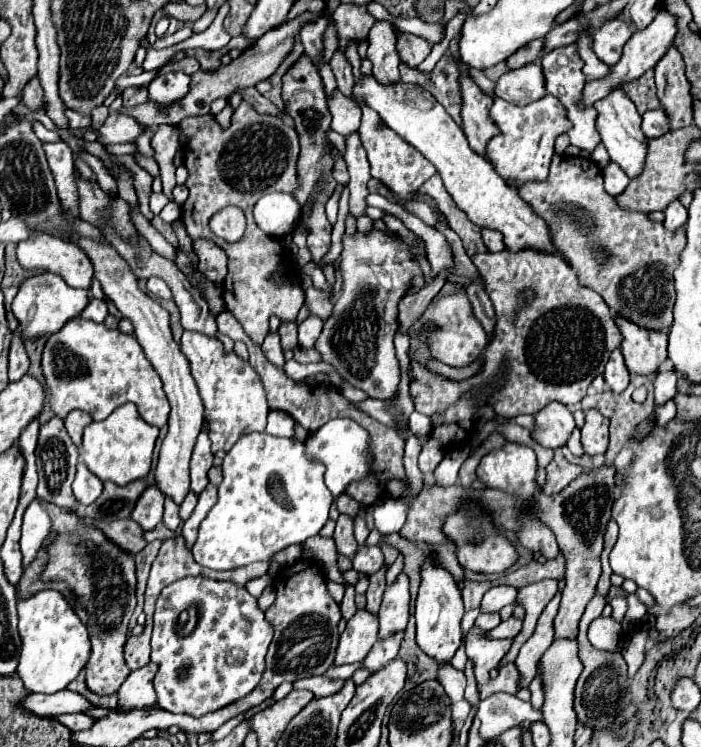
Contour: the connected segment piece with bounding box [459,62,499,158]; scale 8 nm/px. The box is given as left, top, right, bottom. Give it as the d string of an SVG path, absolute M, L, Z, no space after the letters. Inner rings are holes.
M459 62L461 68L461 94L463 94L463 132L469 140L469 146L483 158L487 158L487 154L483 154L483 150L487 150L487 142L491 138L495 138L495 134L499 134L499 128L495 128L495 122L491 122L489 116L489 108L493 98L483 94L479 90L479 86L467 76L467 66L463 62Z

